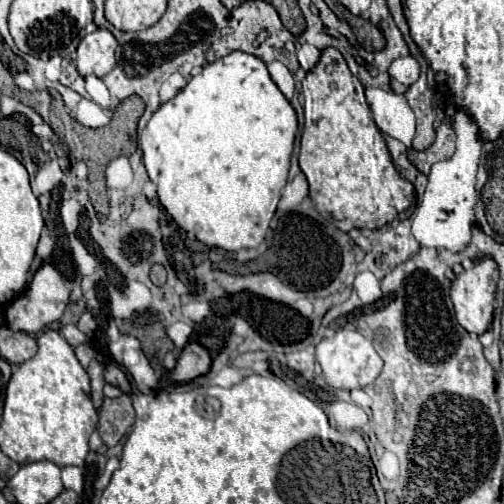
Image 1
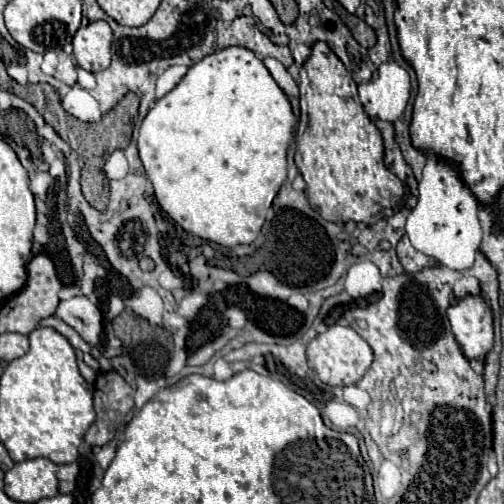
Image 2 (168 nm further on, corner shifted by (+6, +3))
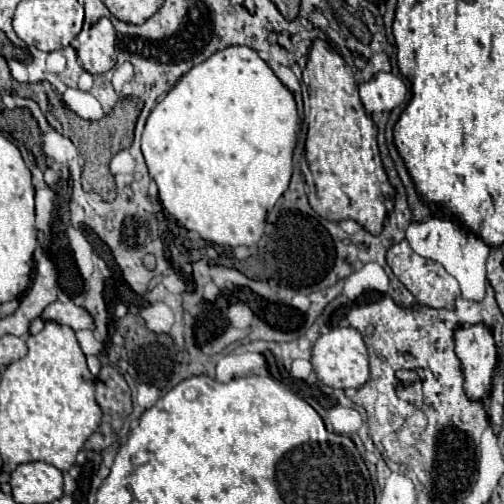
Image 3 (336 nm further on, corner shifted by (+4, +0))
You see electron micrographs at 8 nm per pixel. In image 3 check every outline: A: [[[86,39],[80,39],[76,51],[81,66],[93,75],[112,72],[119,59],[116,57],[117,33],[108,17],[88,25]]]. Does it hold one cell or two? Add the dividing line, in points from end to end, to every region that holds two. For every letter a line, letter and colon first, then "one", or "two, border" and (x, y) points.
A: one

